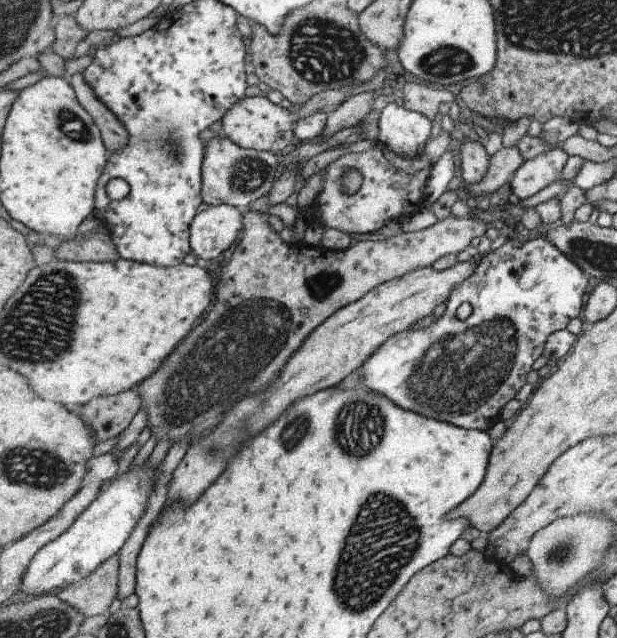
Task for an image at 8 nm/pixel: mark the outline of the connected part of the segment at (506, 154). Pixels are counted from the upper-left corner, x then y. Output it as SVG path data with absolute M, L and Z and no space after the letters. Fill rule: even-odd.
M501 147L492 156L487 173L478 182L469 184L463 183L461 191L477 202L483 197L489 197L499 187L509 184L515 172L522 164L521 151L519 147Z

